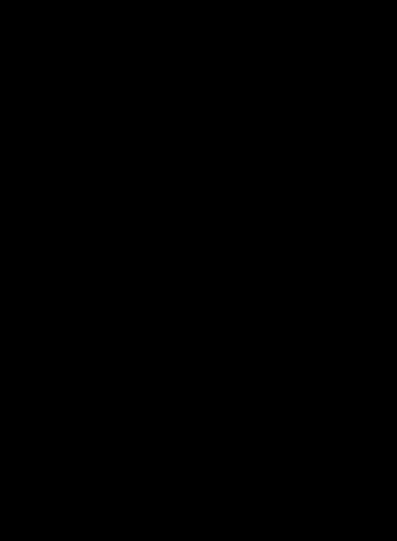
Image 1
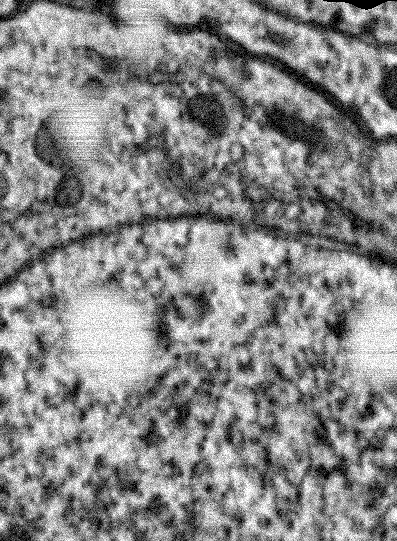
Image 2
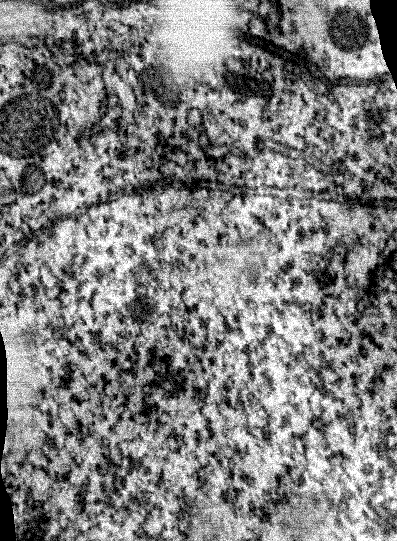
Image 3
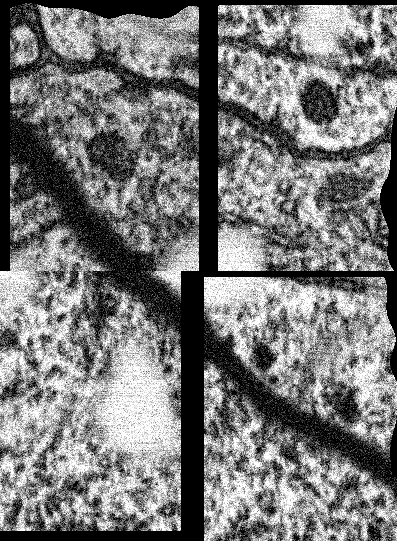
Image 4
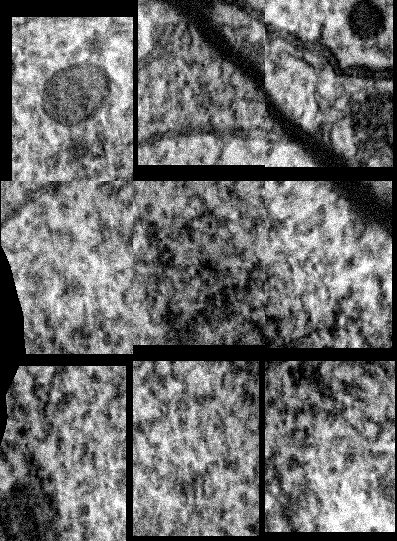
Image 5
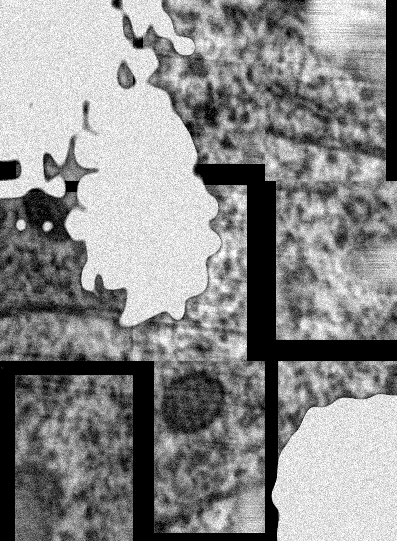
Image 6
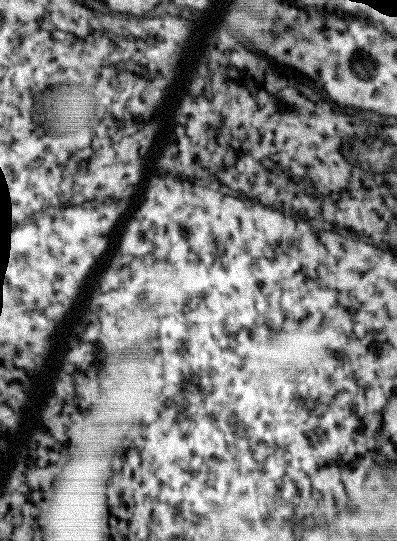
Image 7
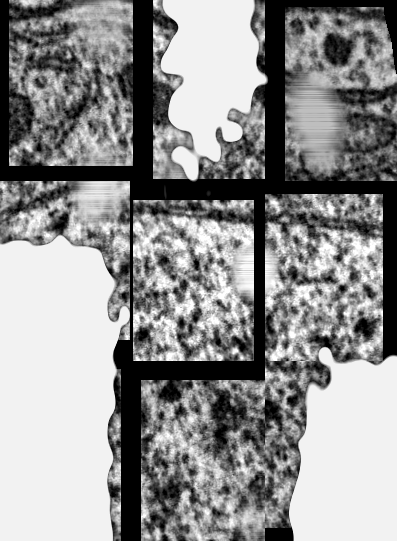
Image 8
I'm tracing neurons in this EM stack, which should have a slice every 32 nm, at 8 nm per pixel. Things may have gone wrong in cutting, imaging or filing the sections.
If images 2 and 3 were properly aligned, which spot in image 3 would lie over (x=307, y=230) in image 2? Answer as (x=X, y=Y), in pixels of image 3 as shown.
(x=274, y=184)

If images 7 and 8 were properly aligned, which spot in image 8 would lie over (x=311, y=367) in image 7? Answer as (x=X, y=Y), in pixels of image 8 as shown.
(x=305, y=360)

